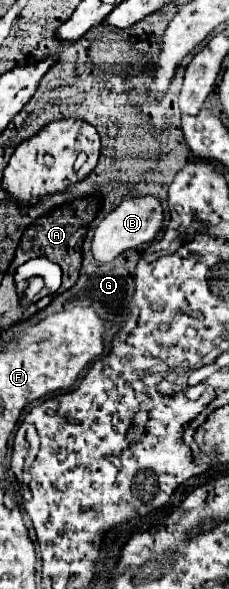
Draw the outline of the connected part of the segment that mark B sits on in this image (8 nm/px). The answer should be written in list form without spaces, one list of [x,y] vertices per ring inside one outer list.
[[[134,197],[134,199],[124,199],[110,215],[98,221],[92,237],[92,255],[98,263],[110,263],[114,261],[120,253],[132,247],[140,247],[144,243],[150,243],[156,233],[162,227],[162,207],[156,197]]]

